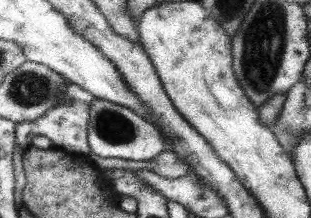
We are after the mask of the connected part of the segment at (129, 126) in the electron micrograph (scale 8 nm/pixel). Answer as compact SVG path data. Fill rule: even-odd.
M93 98L89 106L86 141L89 152L99 158L119 158L130 161L148 161L163 151L159 131L145 119L123 106Z

